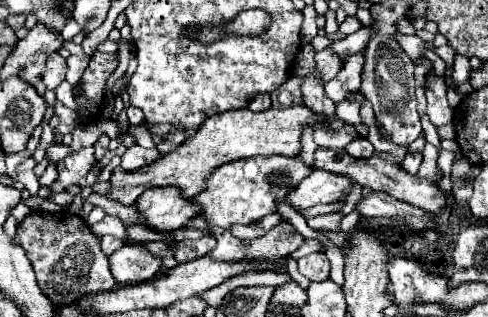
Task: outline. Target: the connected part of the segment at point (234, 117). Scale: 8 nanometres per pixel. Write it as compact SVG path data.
M290 106L282 110L266 110L266 112L252 112L248 108L232 110L226 114L218 114L218 118L206 120L206 126L198 130L198 134L192 134L182 146L178 146L174 152L162 156L154 166L146 166L146 170L136 170L134 174L122 174L122 170L114 170L110 184L114 194L110 194L110 200L120 204L134 204L138 196L156 186L178 186L186 198L192 198L206 190L208 176L222 164L252 158L252 156L298 156L302 150L300 138L306 126L318 128L326 122L320 114L314 114L306 106Z

